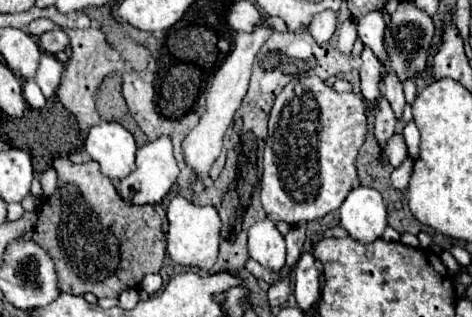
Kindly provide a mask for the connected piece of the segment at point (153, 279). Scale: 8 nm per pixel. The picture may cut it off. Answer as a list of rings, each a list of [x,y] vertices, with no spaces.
[[[148,274],[148,276],[142,280],[142,290],[146,290],[150,296],[156,294],[160,288],[162,288],[162,278],[160,278],[160,274]]]

